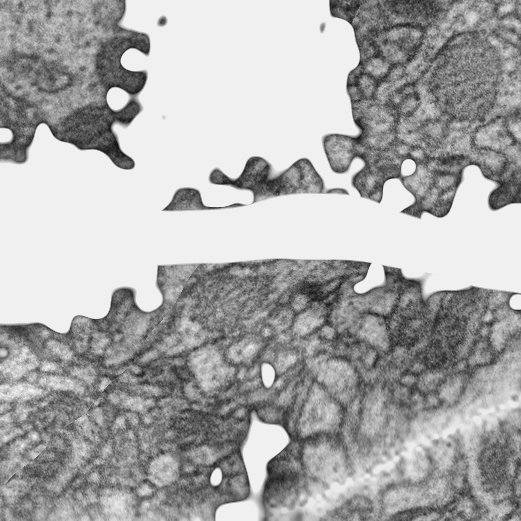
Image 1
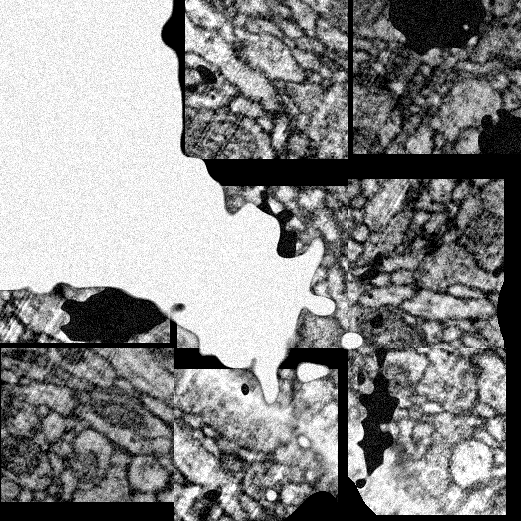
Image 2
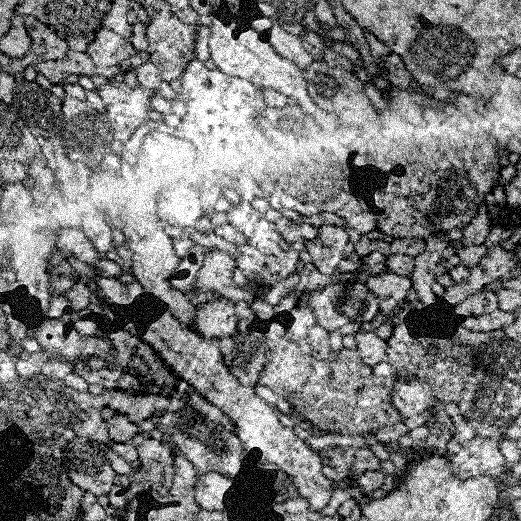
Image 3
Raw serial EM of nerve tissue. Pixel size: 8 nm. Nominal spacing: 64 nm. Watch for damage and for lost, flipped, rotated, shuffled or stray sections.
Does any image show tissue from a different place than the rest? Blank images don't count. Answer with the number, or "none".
none

